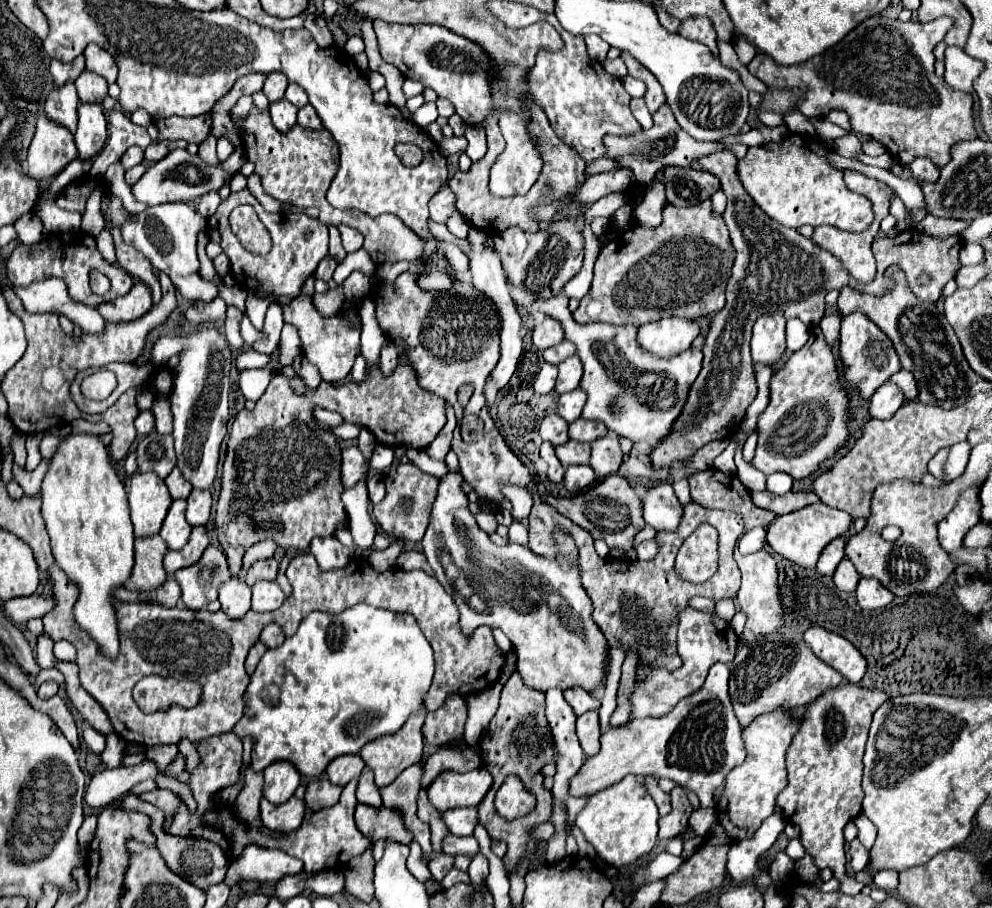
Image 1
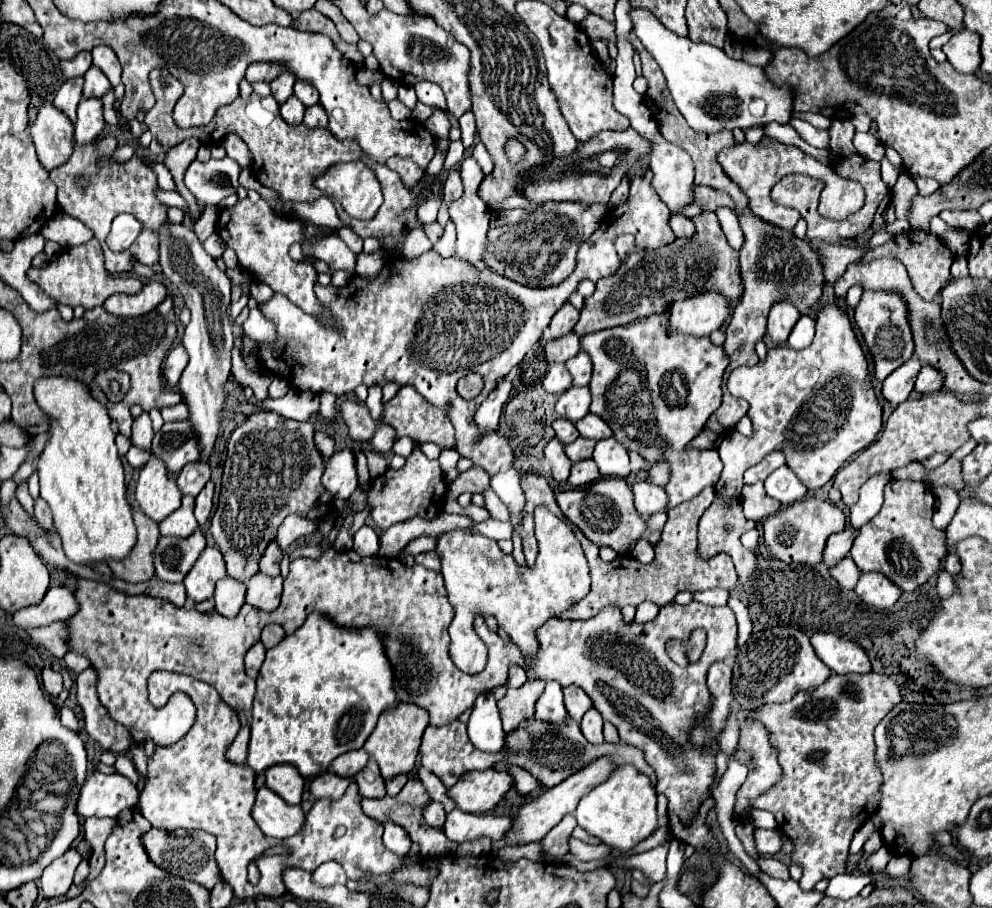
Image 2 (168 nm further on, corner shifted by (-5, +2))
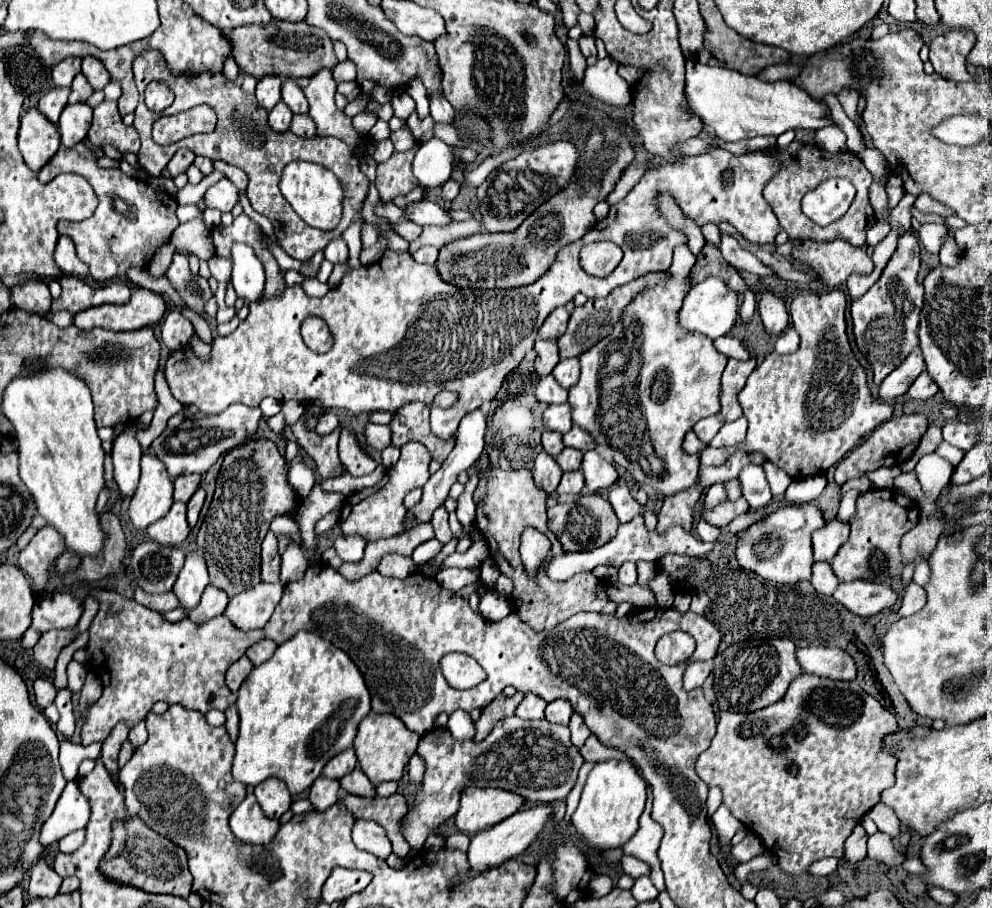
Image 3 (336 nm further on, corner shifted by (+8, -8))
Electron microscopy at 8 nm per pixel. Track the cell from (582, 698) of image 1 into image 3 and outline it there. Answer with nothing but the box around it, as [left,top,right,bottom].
[545,699,573,725]

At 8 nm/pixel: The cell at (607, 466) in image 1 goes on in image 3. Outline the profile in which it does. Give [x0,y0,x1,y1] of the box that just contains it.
[581,451,617,493]

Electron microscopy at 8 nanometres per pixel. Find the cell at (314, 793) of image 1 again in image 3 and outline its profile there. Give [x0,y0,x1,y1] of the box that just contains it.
[309,775,339,811]

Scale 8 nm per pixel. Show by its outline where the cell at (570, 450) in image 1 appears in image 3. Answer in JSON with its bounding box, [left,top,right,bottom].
[555,449,583,471]

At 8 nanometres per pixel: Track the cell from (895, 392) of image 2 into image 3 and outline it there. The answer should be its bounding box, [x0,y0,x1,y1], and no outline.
[879,351,925,401]

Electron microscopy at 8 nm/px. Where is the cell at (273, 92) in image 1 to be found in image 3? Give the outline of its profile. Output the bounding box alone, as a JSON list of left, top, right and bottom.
[257,75,281,111]

